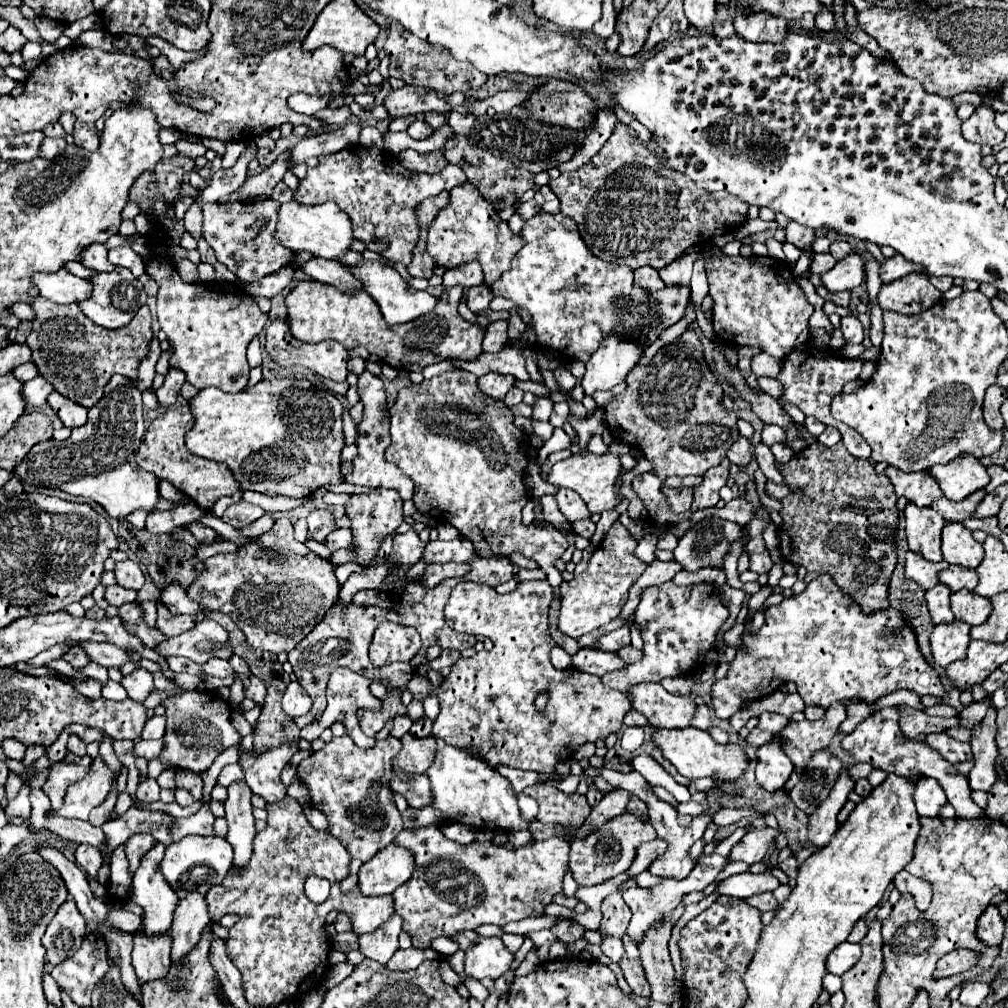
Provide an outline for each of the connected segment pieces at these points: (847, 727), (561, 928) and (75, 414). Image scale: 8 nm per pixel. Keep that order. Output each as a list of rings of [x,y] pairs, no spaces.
[[[860,701],[860,703],[848,703],[846,709],[848,709],[846,719],[844,719],[842,725],[840,725],[840,733],[844,733],[844,735],[848,735],[860,721],[864,721],[866,717],[870,717],[872,711],[874,711],[874,713],[878,711],[874,705],[864,703],[864,701]]]
[[[558,921],[556,925],[554,925],[554,935],[562,941],[562,943],[574,943],[574,941],[578,941],[578,939],[582,939],[582,935],[584,935],[584,929],[582,929],[582,925],[578,925],[578,923],[574,923],[574,921]]]
[[[54,391],[54,393],[48,397],[48,403],[50,403],[50,407],[56,411],[56,415],[62,419],[64,427],[74,429],[74,427],[82,427],[82,425],[86,423],[86,413],[88,413],[88,411],[86,411],[84,407],[76,405],[74,401],[62,397],[60,393]]]

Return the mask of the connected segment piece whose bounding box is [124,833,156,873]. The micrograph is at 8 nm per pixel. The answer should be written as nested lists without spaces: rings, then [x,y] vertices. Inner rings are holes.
[[[136,833],[136,835],[132,835],[132,837],[124,843],[126,857],[128,857],[128,861],[130,861],[130,869],[132,869],[132,873],[134,873],[136,867],[140,865],[142,855],[144,855],[154,843],[156,843],[154,837],[148,835],[148,833]]]

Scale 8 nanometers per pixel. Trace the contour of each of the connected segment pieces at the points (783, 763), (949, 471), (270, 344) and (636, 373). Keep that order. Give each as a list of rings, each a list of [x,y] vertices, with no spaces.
[[[774,737],[770,743],[762,745],[756,751],[758,765],[756,765],[756,781],[762,785],[762,789],[774,793],[784,787],[790,773],[794,771],[792,761],[784,755],[780,747],[780,737]]]
[[[958,457],[948,465],[934,465],[928,473],[936,479],[944,497],[950,501],[962,501],[968,495],[984,489],[990,481],[986,467],[976,457]]]
[[[274,319],[268,327],[266,327],[266,343],[264,343],[270,359],[280,365],[280,367],[292,367],[292,365],[302,365],[308,367],[310,371],[314,371],[316,375],[322,375],[326,379],[332,381],[344,381],[346,379],[346,361],[348,361],[348,351],[344,349],[344,345],[340,345],[338,341],[322,341],[322,343],[302,343],[296,341],[288,329],[288,321],[286,319]]]
[[[694,329],[686,331],[688,335],[680,335],[676,341],[666,345],[664,349],[674,349],[674,357],[666,353],[656,353],[656,357],[642,367],[634,367],[626,375],[626,391],[614,397],[604,405],[606,411],[606,427],[614,439],[626,445],[640,447],[644,457],[654,465],[656,475],[664,481],[672,475],[688,477],[688,475],[704,475],[710,467],[720,465],[726,457],[730,445],[738,439],[738,431],[732,431],[726,425],[736,427],[736,415],[722,407],[722,385],[718,377],[710,371],[702,343]]]

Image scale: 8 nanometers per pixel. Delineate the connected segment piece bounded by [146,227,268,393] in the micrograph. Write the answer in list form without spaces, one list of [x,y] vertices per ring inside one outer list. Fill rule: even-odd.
[[[152,227],[148,235],[148,263],[146,273],[158,283],[158,323],[170,343],[170,367],[178,367],[186,373],[186,381],[196,389],[210,385],[220,387],[226,393],[238,393],[248,383],[248,343],[264,329],[268,317],[260,311],[248,293],[238,283],[184,283],[176,267],[168,261],[168,247],[156,245],[160,237]]]

